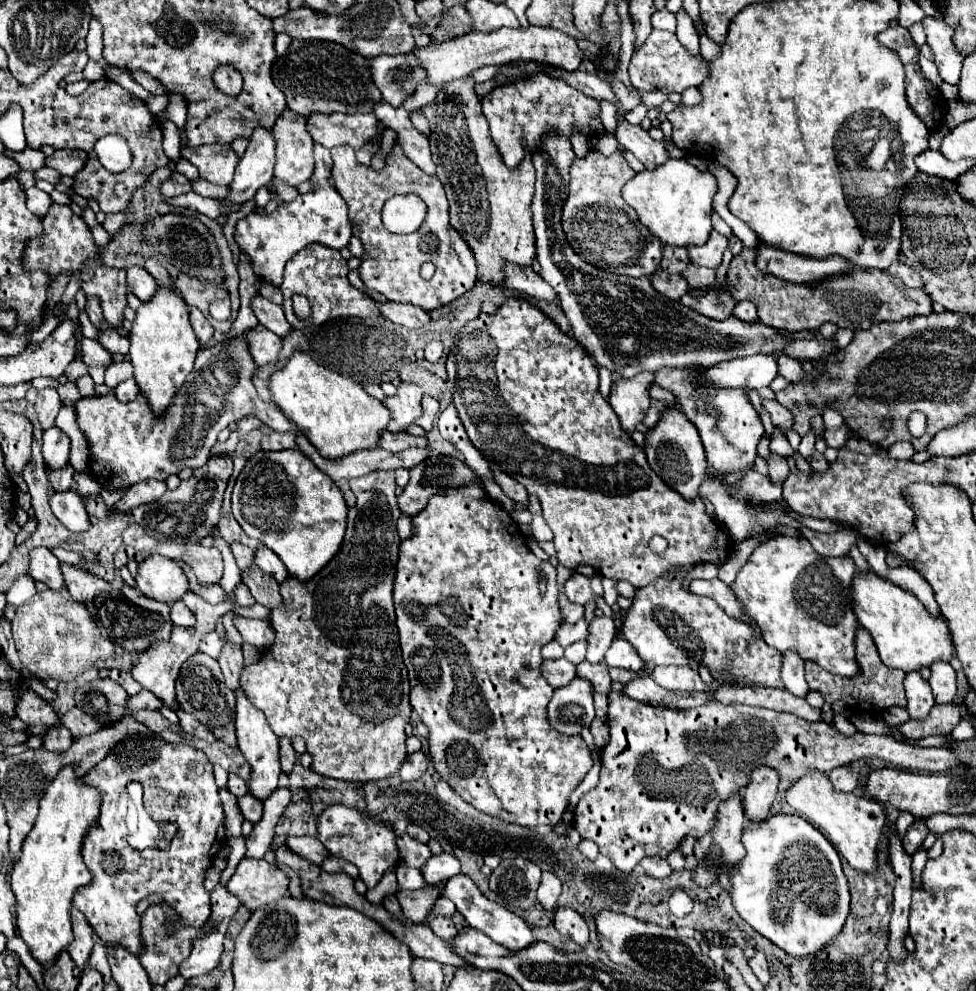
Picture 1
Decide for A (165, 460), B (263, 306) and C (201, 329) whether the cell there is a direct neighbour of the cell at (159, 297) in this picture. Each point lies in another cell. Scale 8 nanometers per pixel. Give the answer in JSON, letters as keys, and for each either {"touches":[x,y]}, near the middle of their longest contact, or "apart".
{"A":{"touches":[175,393]},"B":"apart","C":{"touches":[193,329]}}

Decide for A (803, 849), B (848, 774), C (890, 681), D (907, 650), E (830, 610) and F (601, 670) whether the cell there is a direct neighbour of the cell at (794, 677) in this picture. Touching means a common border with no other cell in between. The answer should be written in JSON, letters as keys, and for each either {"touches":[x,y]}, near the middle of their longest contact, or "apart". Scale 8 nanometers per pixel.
{"A":"apart","B":"apart","C":{"touches":[804,676]},"D":"apart","E":{"touches":[796,651]},"F":"apart"}

